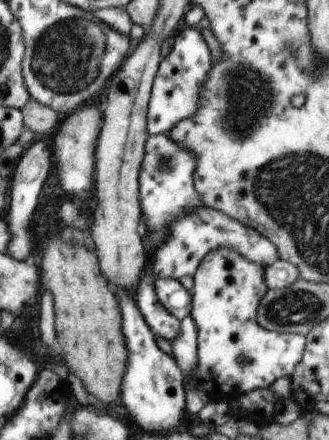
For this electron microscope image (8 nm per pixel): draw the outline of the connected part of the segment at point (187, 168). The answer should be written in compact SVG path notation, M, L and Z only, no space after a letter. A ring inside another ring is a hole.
M149 135L145 141L145 155L141 161L139 169L139 203L141 203L141 239L145 247L145 265L143 271L139 273L139 281L135 287L135 303L139 313L143 315L145 323L149 325L151 333L157 337L167 339L169 343L177 337L181 321L173 317L155 297L155 275L151 273L151 263L153 263L153 253L157 247L165 245L169 241L169 233L177 221L189 217L189 213L197 213L197 209L207 209L197 195L193 187L193 171L195 171L195 155L189 149L183 149L175 141L171 141L167 135ZM163 159L171 161L171 173L165 173L161 169Z

